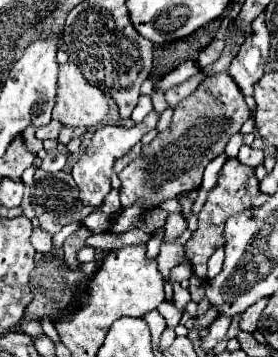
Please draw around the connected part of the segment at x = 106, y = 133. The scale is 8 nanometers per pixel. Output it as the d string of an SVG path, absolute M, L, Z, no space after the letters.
M153 111L141 123L133 125L131 129L105 125L105 127L99 127L95 131L91 145L85 149L85 153L81 155L81 159L75 163L75 167L71 171L73 179L75 179L77 187L79 187L79 199L81 199L81 203L85 207L99 207L103 203L105 195L111 191L111 175L113 175L113 167L115 167L117 159L123 157L133 145L137 145L145 133L149 133L151 129L155 129L157 121L159 121L159 113Z

